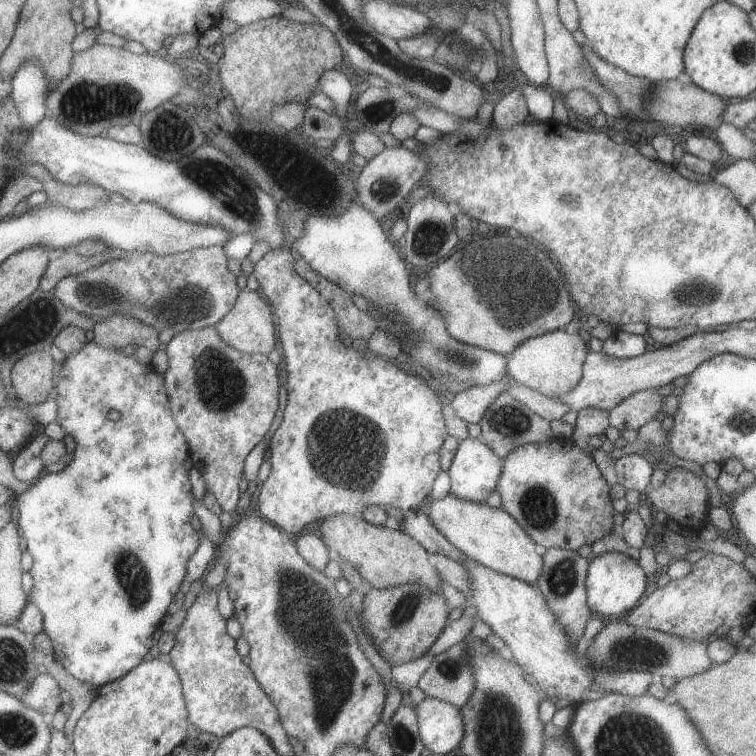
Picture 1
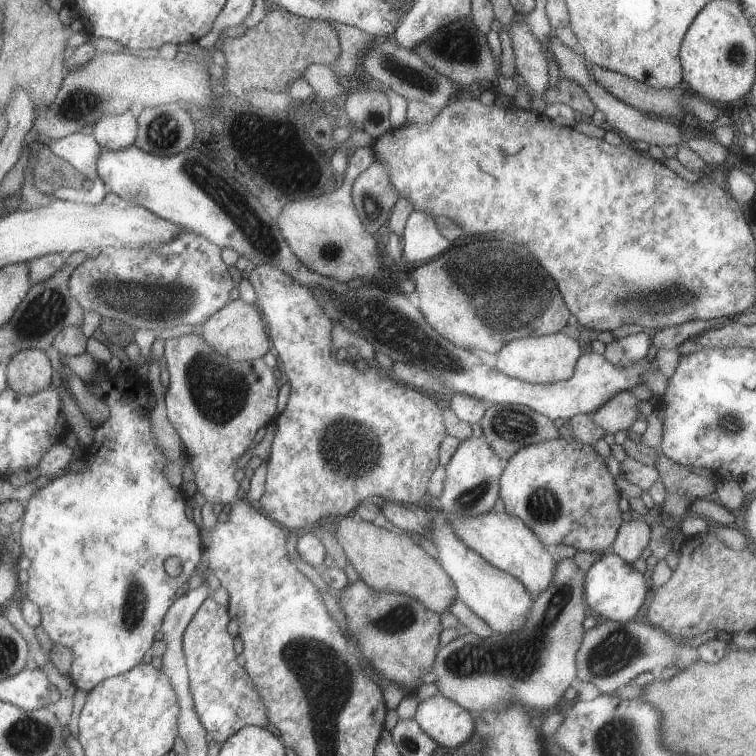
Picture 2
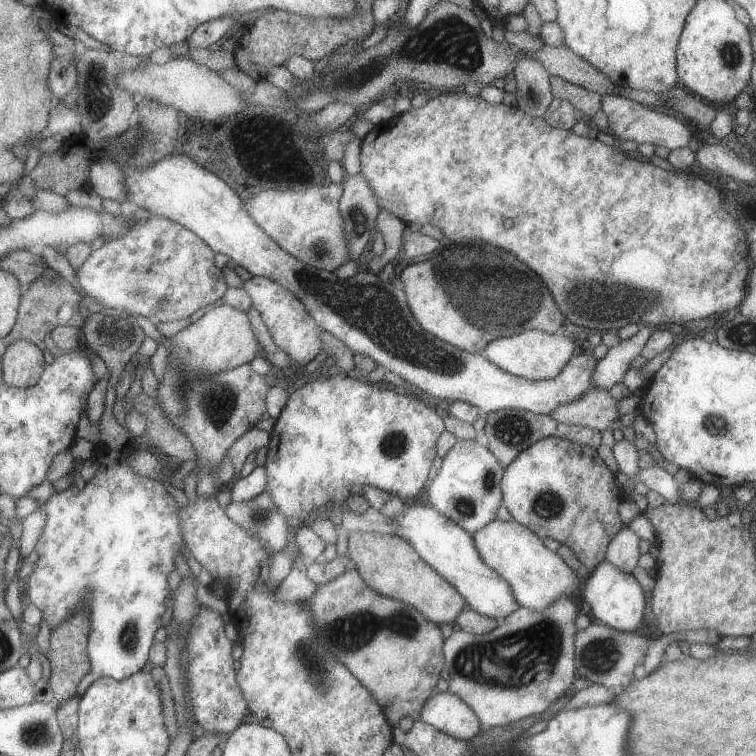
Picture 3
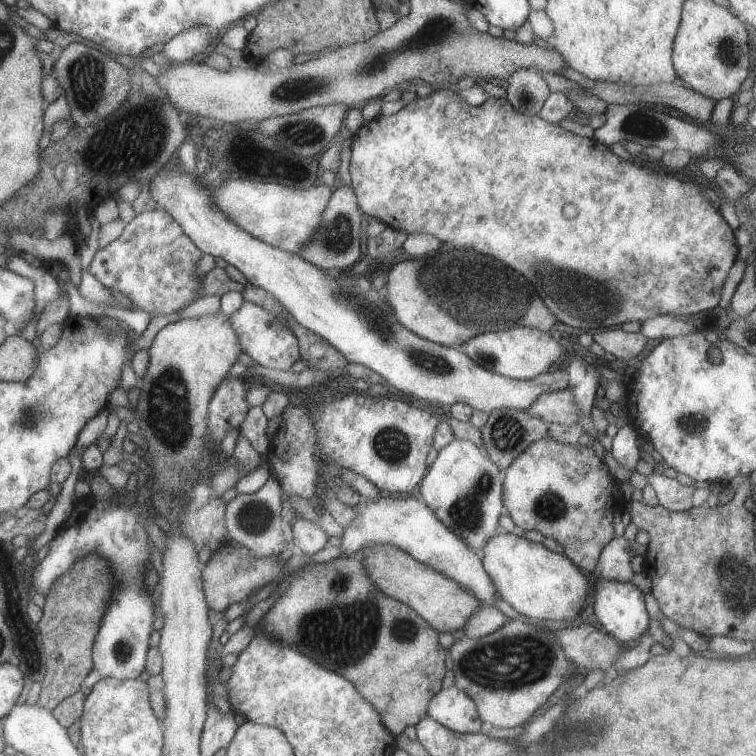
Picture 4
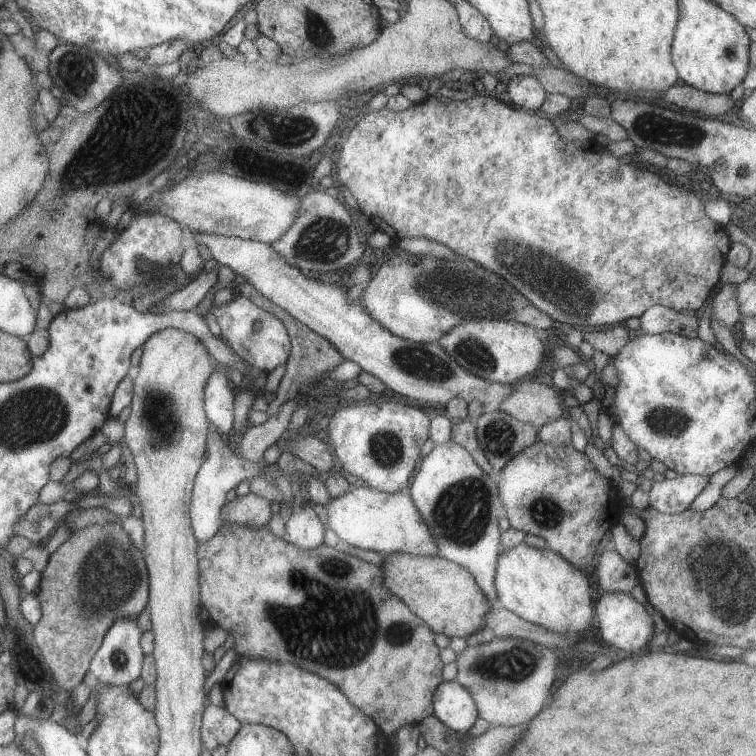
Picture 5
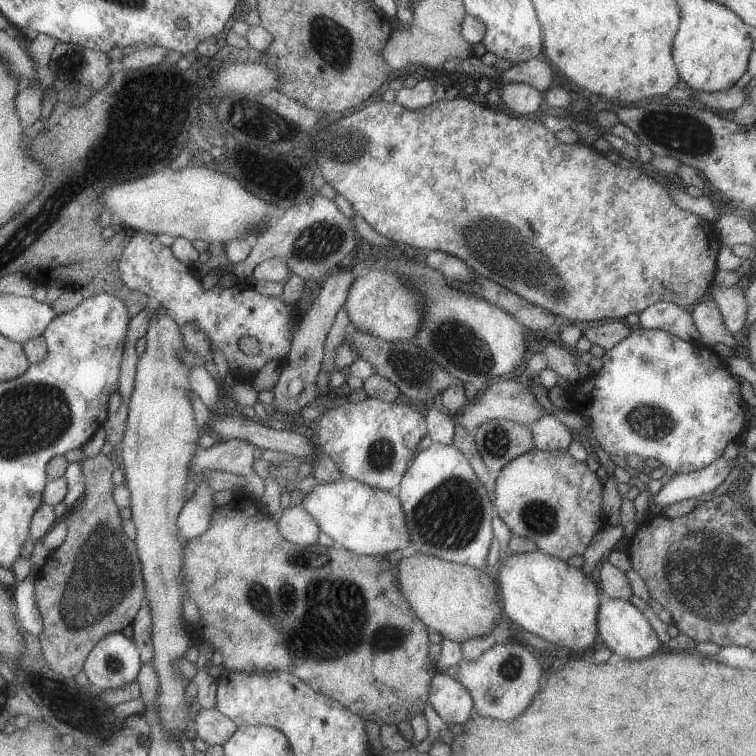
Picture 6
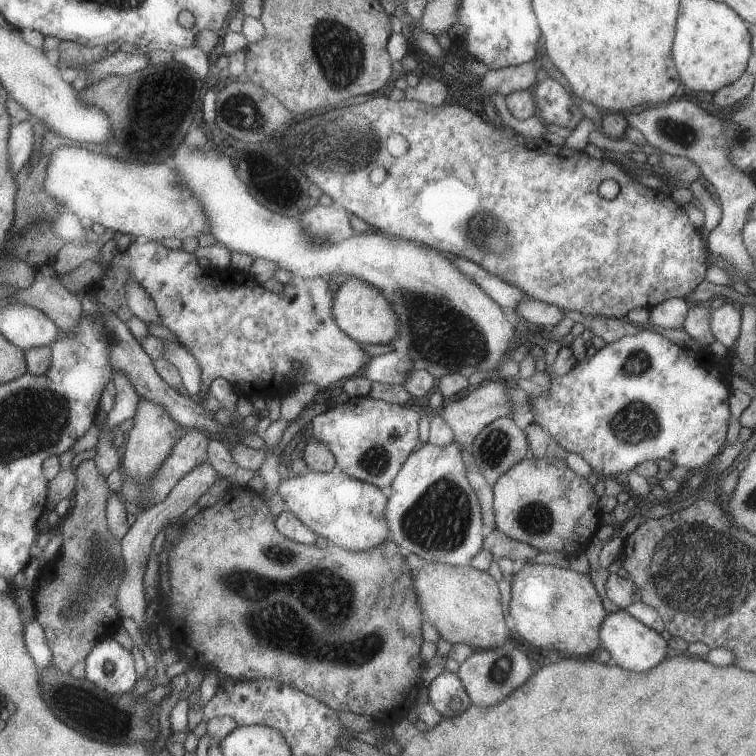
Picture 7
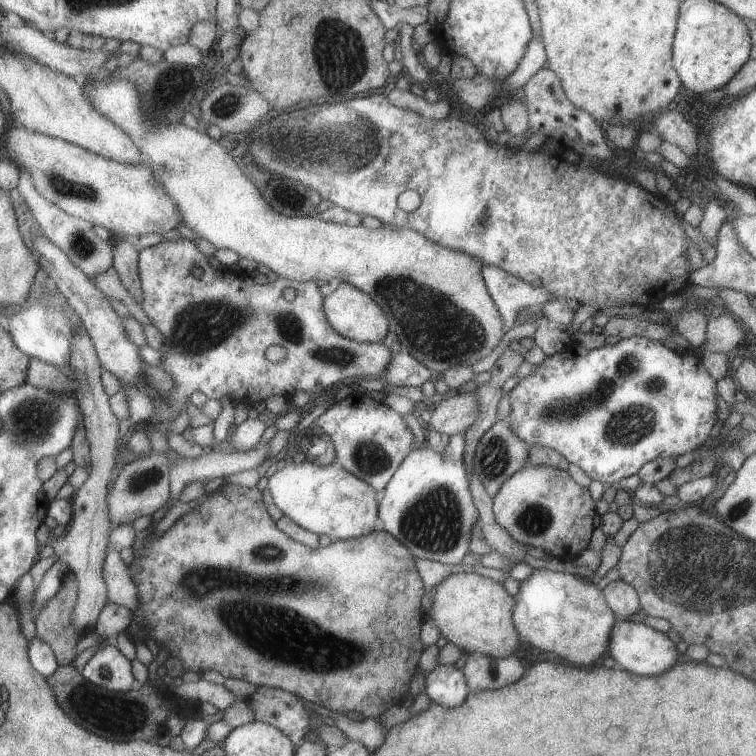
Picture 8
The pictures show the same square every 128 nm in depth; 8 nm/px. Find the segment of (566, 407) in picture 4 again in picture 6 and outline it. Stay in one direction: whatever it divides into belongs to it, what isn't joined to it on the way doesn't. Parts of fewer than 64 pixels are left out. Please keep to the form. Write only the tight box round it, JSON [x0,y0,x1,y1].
[454,376,543,433]

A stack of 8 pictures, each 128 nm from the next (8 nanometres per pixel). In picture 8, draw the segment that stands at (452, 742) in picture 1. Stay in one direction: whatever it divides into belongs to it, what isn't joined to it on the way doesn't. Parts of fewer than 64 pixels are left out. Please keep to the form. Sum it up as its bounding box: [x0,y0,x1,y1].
[424,664,468,707]

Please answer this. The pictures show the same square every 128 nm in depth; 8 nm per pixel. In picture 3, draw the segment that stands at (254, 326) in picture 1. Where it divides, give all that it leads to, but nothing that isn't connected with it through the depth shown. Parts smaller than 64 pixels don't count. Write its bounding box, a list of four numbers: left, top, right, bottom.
[156,305,260,428]

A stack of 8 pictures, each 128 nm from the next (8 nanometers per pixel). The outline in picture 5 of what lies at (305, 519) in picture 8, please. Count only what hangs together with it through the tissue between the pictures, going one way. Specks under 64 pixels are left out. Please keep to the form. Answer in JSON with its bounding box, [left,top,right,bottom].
[324,487,439,557]

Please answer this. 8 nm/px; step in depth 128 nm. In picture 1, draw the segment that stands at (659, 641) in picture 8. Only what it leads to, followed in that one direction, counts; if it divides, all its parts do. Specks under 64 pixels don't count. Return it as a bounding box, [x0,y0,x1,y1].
[586,552,646,619]

